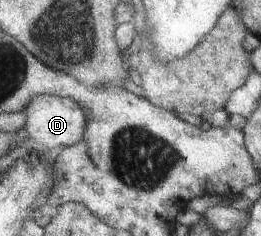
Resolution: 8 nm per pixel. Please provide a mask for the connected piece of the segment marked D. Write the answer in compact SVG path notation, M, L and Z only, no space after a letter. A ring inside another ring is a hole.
M40 95L27 104L27 123L25 130L28 138L39 142L41 148L71 147L85 139L87 113L75 100L58 95Z

